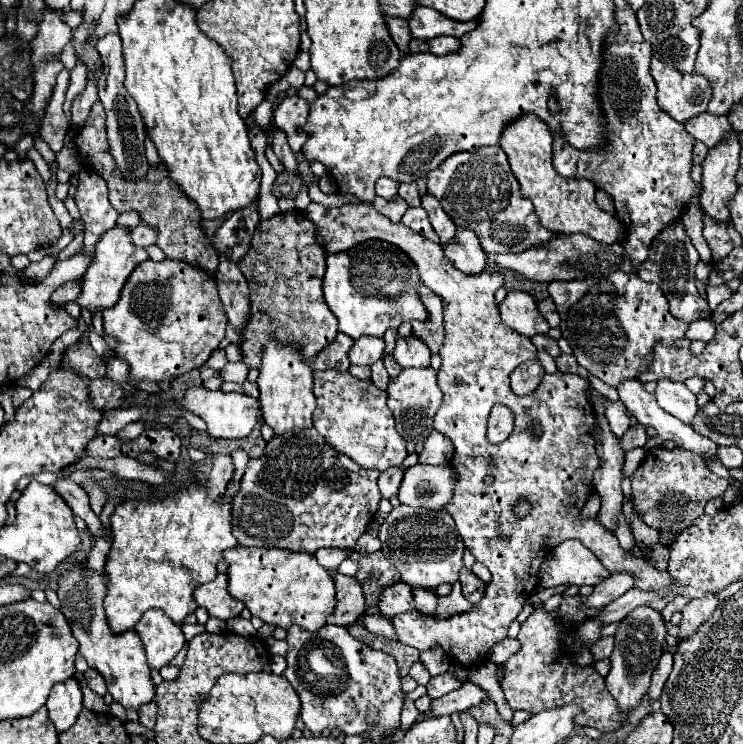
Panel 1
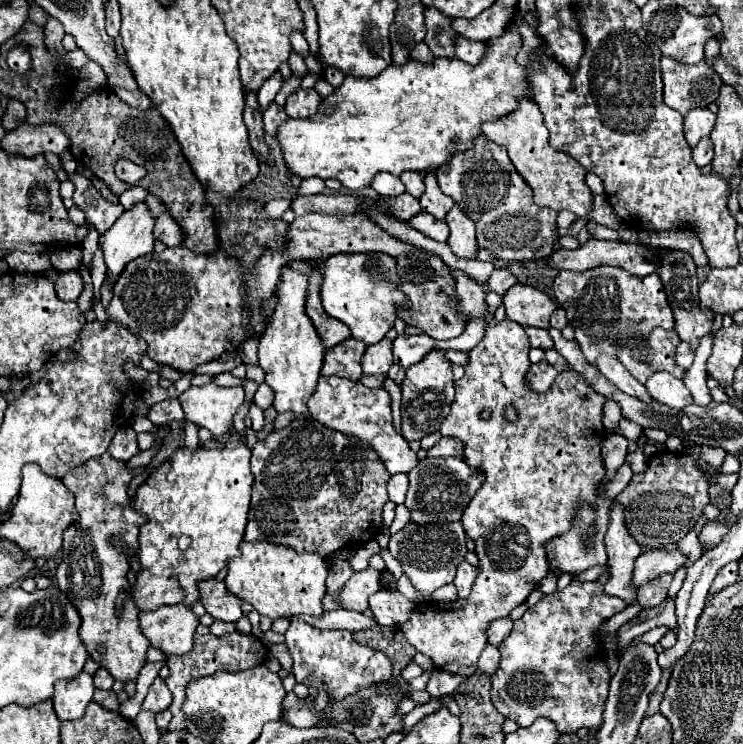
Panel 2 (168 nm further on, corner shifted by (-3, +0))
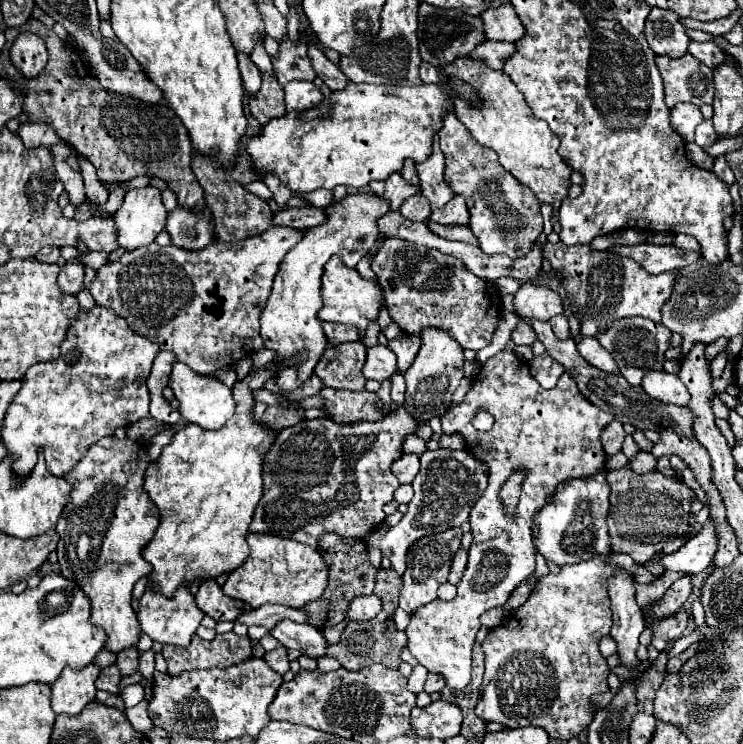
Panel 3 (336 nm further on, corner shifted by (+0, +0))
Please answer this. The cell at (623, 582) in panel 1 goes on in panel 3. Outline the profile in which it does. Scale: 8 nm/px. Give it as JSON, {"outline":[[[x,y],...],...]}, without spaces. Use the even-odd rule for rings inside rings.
{"outline":[[[709,518],[685,546],[681,546],[673,554],[665,554],[661,558],[661,564],[665,566],[665,570],[681,570],[697,574],[713,562],[715,552],[717,552],[717,528]]]}

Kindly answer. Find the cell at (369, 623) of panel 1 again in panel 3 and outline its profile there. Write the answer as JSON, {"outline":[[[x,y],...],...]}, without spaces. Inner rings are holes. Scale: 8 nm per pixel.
{"outline":[[[269,604],[269,606],[259,606],[255,610],[243,612],[241,616],[237,616],[235,622],[241,624],[257,624],[257,626],[265,626],[265,628],[273,628],[273,624],[277,624],[277,620],[289,618],[293,622],[307,622],[307,616],[303,610],[293,610],[293,608],[285,608],[279,604]]]}

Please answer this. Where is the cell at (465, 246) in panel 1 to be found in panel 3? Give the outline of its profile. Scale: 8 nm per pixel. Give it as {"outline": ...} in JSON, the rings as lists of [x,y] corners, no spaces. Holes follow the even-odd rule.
{"outline":[[[453,196],[443,208],[433,210],[429,218],[439,224],[469,224],[469,210],[465,206],[465,198]]]}

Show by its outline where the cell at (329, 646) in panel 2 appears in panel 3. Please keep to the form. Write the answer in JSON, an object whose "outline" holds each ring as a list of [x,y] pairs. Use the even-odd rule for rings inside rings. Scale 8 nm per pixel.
{"outline":[[[291,620],[277,622],[269,630],[269,634],[273,634],[273,638],[277,638],[285,648],[299,648],[311,658],[325,656],[325,650],[329,646],[319,628],[311,628],[309,624],[297,624]]]}

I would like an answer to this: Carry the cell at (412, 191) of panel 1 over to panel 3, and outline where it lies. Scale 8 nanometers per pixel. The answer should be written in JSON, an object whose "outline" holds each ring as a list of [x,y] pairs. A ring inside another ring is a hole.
{"outline":[[[405,160],[403,162],[403,168],[401,168],[401,176],[409,182],[409,184],[413,184],[413,186],[419,186],[419,178],[417,178],[417,172],[415,172],[415,162],[413,160]]]}

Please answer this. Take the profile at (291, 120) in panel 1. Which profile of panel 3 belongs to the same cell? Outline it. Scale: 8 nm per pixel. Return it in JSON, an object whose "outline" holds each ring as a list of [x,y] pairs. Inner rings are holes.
{"outline":[[[289,82],[285,86],[285,104],[287,112],[291,110],[309,110],[323,100],[323,94],[313,82]]]}

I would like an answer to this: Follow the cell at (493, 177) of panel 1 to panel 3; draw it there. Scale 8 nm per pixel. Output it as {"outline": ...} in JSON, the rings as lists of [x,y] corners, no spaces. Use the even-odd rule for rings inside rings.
{"outline":[[[453,112],[445,114],[439,134],[441,150],[447,160],[445,182],[455,194],[467,198],[467,208],[471,214],[469,226],[477,236],[481,250],[487,254],[507,254],[509,258],[521,258],[533,248],[533,242],[543,230],[539,200],[527,186],[517,182],[509,172],[505,172],[505,168],[501,168],[493,150],[479,146],[473,138],[469,138],[467,132],[461,134],[461,128],[465,126]]]}

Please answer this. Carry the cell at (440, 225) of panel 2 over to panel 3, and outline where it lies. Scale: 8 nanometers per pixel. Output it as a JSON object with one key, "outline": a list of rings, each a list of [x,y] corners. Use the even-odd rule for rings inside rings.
{"outline":[[[427,220],[427,226],[429,226],[431,232],[435,232],[437,236],[441,236],[445,240],[459,240],[459,242],[467,242],[467,244],[479,246],[477,238],[473,236],[469,226],[441,226],[441,224],[431,222],[431,220]]]}

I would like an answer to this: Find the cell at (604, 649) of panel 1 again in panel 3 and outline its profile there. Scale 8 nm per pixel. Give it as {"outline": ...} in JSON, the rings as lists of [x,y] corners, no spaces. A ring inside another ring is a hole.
{"outline":[[[683,576],[681,580],[673,582],[673,586],[667,590],[667,594],[653,604],[653,618],[659,620],[661,616],[669,616],[669,614],[677,612],[691,596],[691,590],[693,590],[691,576]]]}

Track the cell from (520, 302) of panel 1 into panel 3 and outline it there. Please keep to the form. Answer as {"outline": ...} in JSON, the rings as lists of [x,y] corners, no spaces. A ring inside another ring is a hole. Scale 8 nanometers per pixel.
{"outline":[[[521,284],[515,294],[515,310],[521,318],[549,320],[563,312],[561,296],[549,288],[535,284]]]}

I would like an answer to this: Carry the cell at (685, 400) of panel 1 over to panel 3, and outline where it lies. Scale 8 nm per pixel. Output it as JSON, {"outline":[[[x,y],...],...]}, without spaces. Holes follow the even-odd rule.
{"outline":[[[649,370],[643,376],[641,388],[647,392],[647,396],[661,400],[665,404],[675,404],[675,406],[687,406],[689,404],[689,392],[685,392],[685,384],[681,384],[679,376],[667,374],[667,372],[657,372]]]}

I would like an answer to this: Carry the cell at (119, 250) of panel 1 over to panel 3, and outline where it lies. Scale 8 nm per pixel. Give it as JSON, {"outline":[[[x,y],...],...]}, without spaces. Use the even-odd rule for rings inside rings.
{"outline":[[[153,186],[135,188],[125,194],[123,206],[115,212],[121,248],[139,248],[151,244],[165,228],[167,210],[161,202],[161,190]]]}

